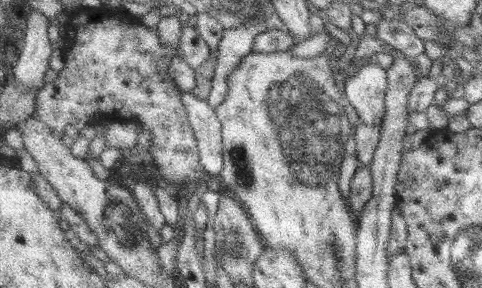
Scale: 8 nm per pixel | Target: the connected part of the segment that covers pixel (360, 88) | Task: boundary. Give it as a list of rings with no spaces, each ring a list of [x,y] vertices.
[[[368,63],[345,82],[343,96],[354,106],[360,122],[370,126],[383,120],[387,88],[387,70]]]

